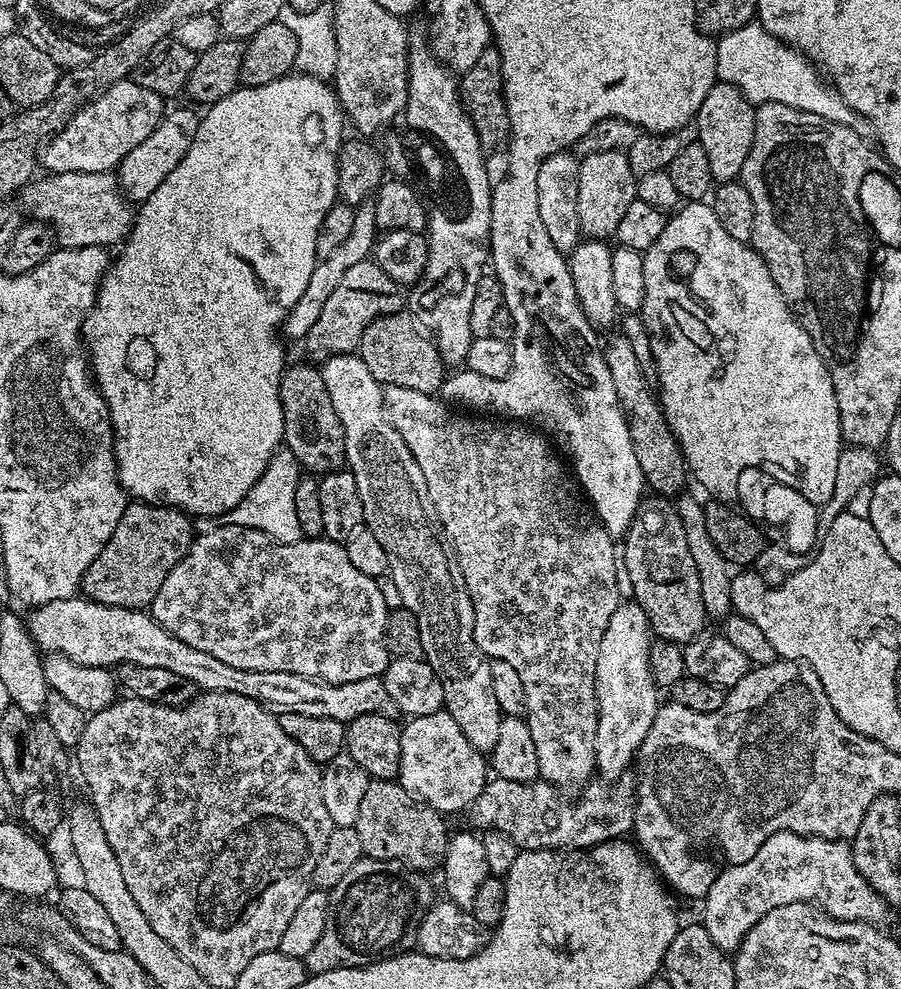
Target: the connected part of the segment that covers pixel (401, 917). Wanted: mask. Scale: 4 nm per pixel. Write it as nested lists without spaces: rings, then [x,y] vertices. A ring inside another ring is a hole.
[[[361,858],[354,862],[354,866],[338,882],[338,886],[328,892],[328,917],[326,927],[318,937],[314,950],[306,957],[306,968],[309,973],[329,972],[339,968],[364,968],[368,964],[376,964],[379,960],[389,960],[392,956],[398,956],[411,952],[416,948],[416,931],[406,928],[406,916],[410,910],[410,896],[412,890],[400,890],[398,886],[390,884],[390,866],[386,866],[386,860],[370,860]]]

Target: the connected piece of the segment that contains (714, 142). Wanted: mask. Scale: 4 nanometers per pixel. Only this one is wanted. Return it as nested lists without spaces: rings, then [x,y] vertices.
[[[716,82],[706,94],[706,98],[702,98],[702,106],[696,112],[694,123],[698,143],[706,150],[706,158],[710,158],[710,174],[713,181],[735,181],[754,142],[756,108],[733,84]]]

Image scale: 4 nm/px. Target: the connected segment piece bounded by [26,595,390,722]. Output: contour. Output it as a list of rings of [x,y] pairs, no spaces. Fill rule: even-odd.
[[[71,596],[68,600],[51,600],[45,604],[35,605],[32,613],[26,616],[26,627],[32,636],[36,647],[44,654],[59,654],[67,660],[78,662],[82,666],[115,669],[122,664],[136,664],[139,668],[157,668],[170,670],[186,678],[190,684],[205,692],[233,692],[242,694],[254,702],[258,702],[267,712],[279,717],[282,714],[310,714],[310,718],[334,718],[335,720],[350,721],[362,714],[384,712],[390,701],[384,681],[379,676],[362,678],[358,682],[345,684],[324,684],[320,680],[311,680],[289,672],[255,672],[254,670],[238,670],[234,666],[226,666],[226,662],[218,662],[218,658],[206,654],[202,650],[194,650],[194,646],[186,646],[174,634],[170,634],[151,614],[134,608],[111,608],[105,604],[95,604],[93,600]]]

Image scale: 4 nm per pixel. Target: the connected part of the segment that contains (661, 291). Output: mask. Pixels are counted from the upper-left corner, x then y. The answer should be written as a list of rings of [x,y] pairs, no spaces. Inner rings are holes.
[[[688,202],[675,214],[668,216],[666,230],[662,230],[658,242],[654,242],[654,246],[650,246],[644,253],[644,274],[646,290],[642,315],[646,330],[650,334],[650,346],[654,350],[658,399],[664,410],[664,420],[678,442],[691,479],[696,479],[709,492],[709,497],[728,502],[735,497],[736,483],[742,470],[758,467],[773,481],[793,487],[817,506],[827,505],[834,494],[834,482],[838,478],[838,458],[842,451],[838,398],[834,394],[828,368],[822,362],[818,350],[814,350],[814,342],[810,342],[808,332],[802,330],[802,326],[792,315],[778,286],[774,286],[774,278],[770,278],[770,270],[766,270],[764,259],[757,254],[755,248],[730,238],[730,234],[722,230],[722,222],[716,220],[711,203]]]

